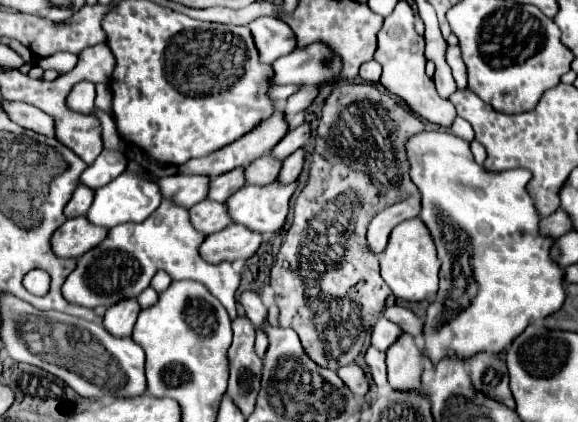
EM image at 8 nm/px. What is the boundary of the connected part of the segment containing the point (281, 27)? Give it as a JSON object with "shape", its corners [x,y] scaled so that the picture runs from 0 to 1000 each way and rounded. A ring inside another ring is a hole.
{"shape":[[[453,38],[453,43],[436,47],[429,57],[429,66],[436,71],[439,100],[443,100],[446,123],[450,123],[450,142],[457,152],[467,152],[478,137],[502,128],[512,114],[509,76],[484,43]]]}

